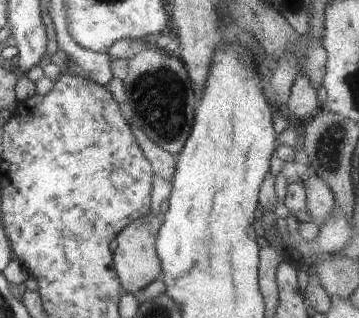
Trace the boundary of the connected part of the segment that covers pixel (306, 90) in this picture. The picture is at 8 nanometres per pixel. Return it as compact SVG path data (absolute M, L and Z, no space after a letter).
M303 71L301 75L297 75L297 79L295 79L291 87L287 107L291 114L294 114L299 119L305 117L311 119L321 109L316 97L316 89L313 89L309 77Z

